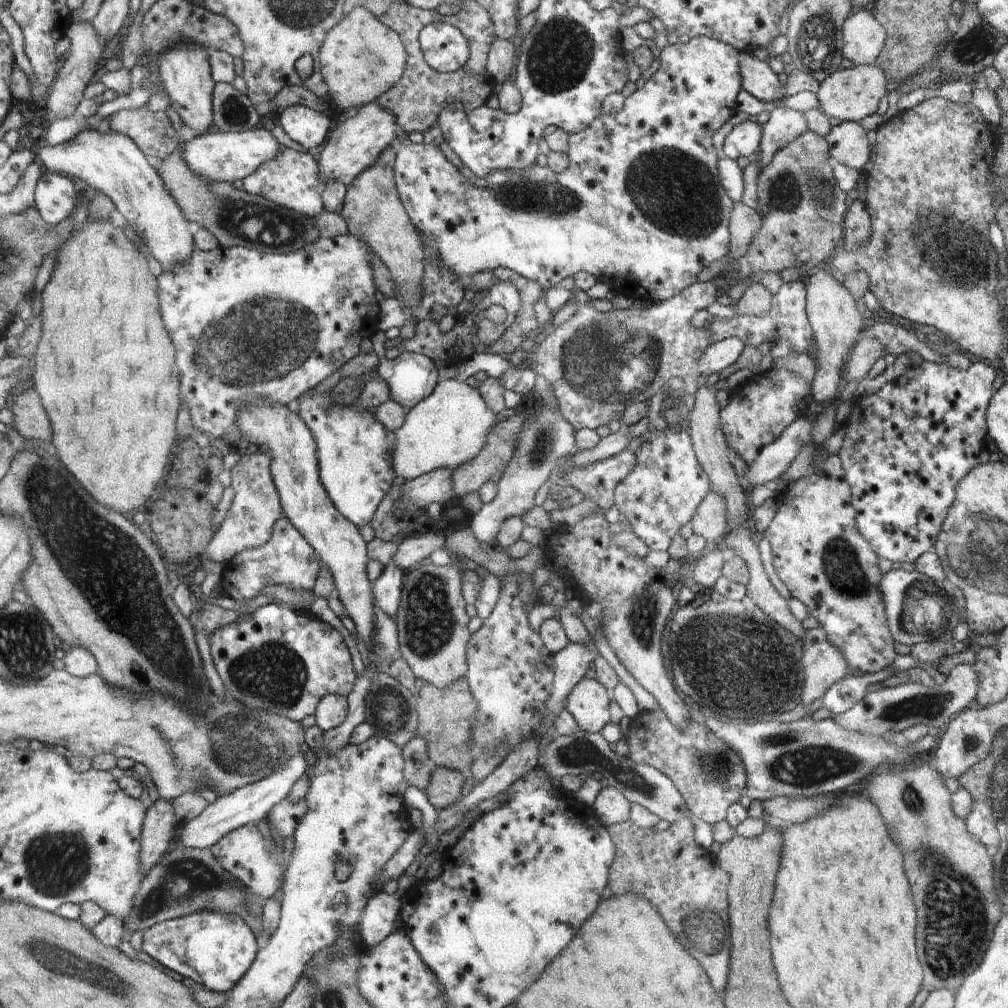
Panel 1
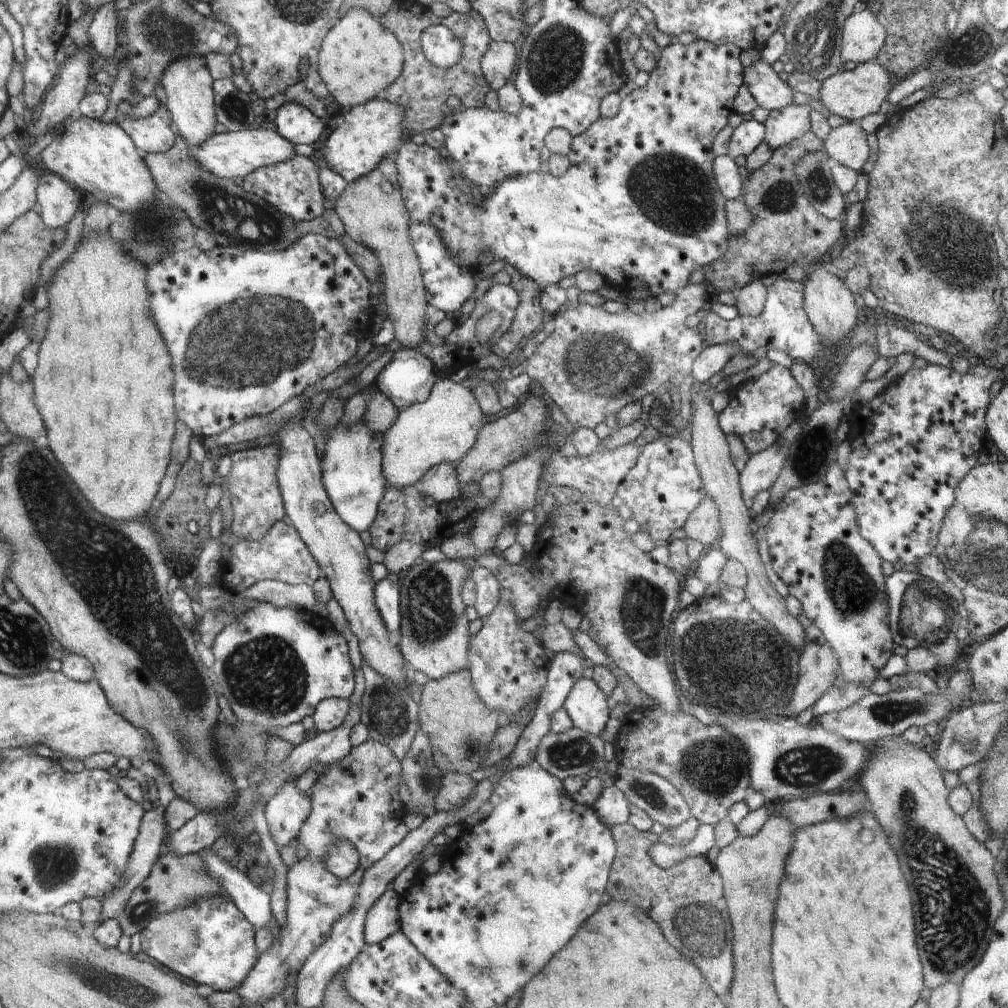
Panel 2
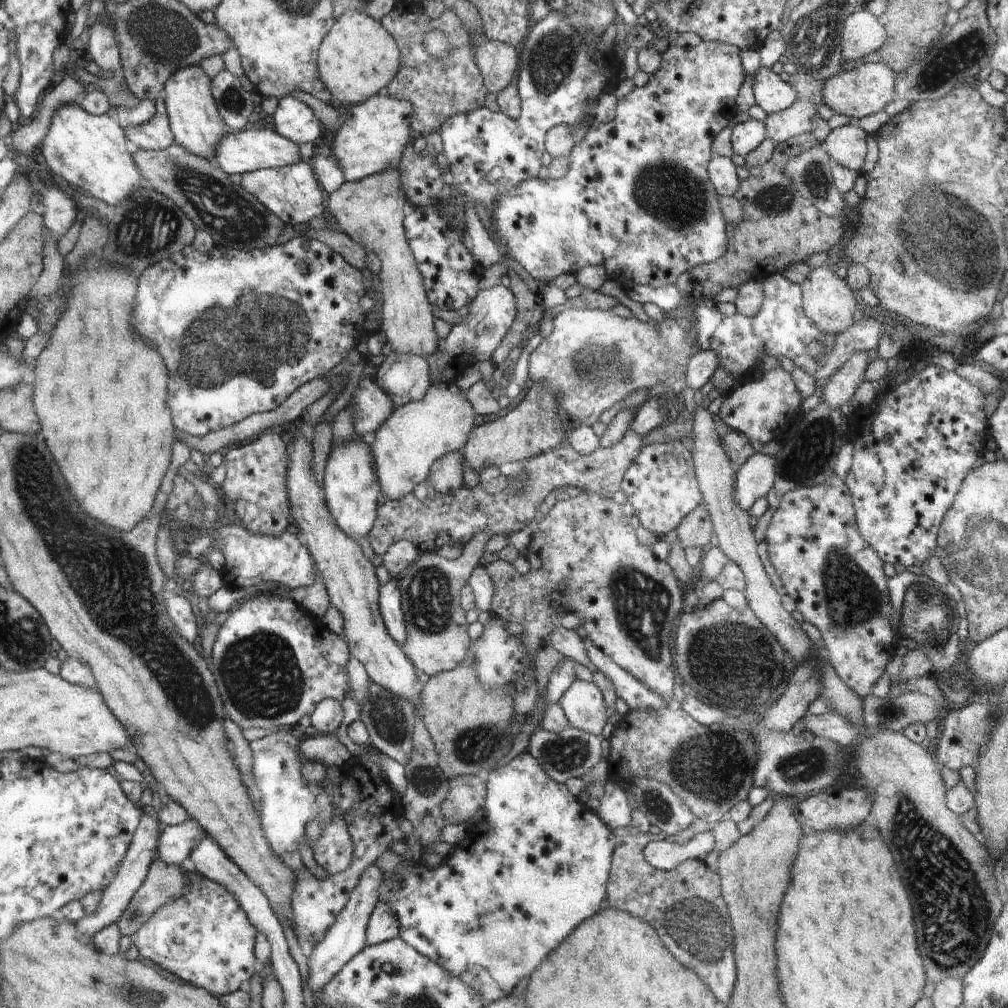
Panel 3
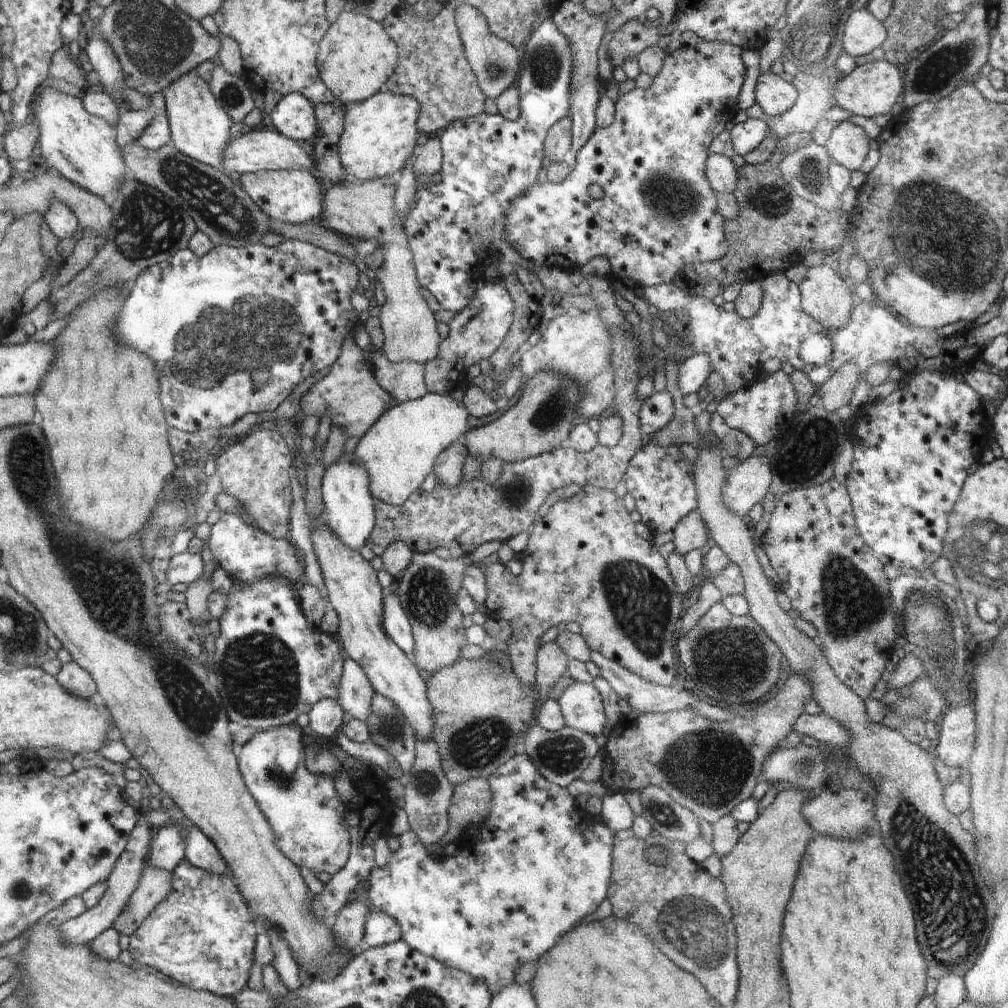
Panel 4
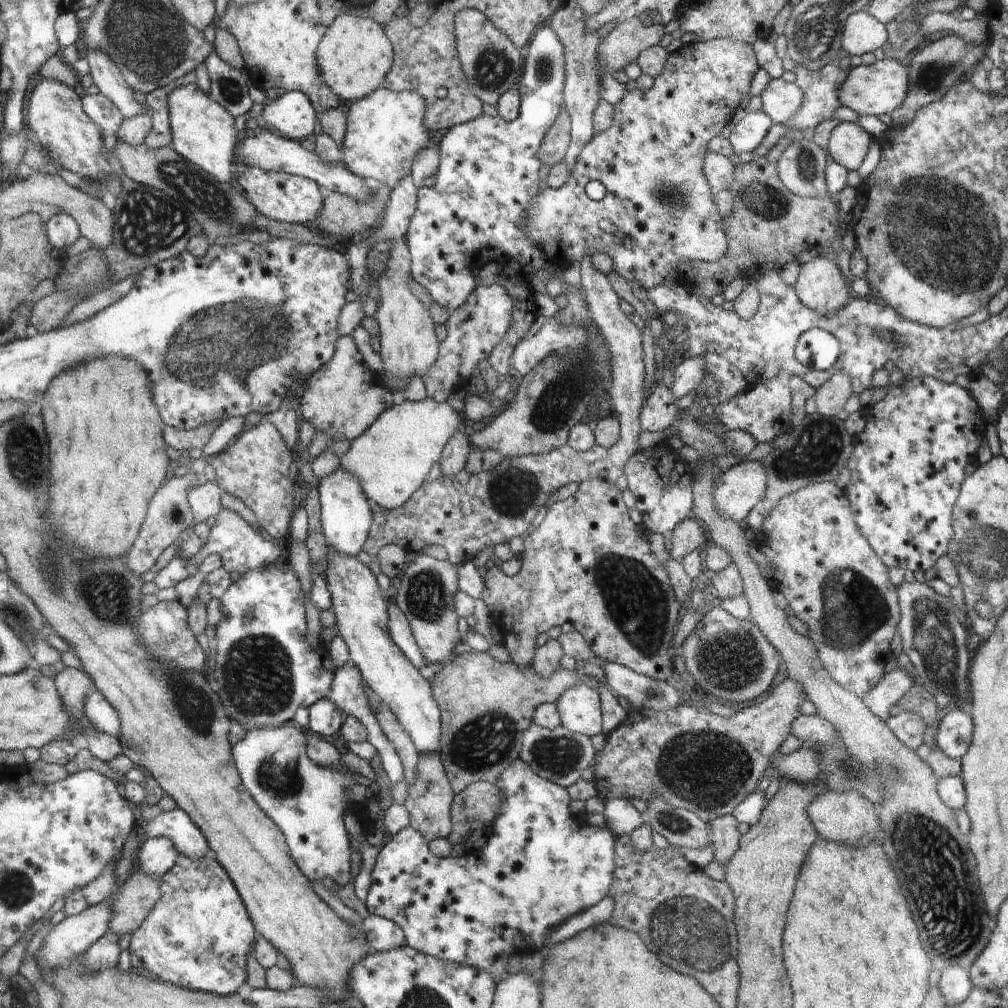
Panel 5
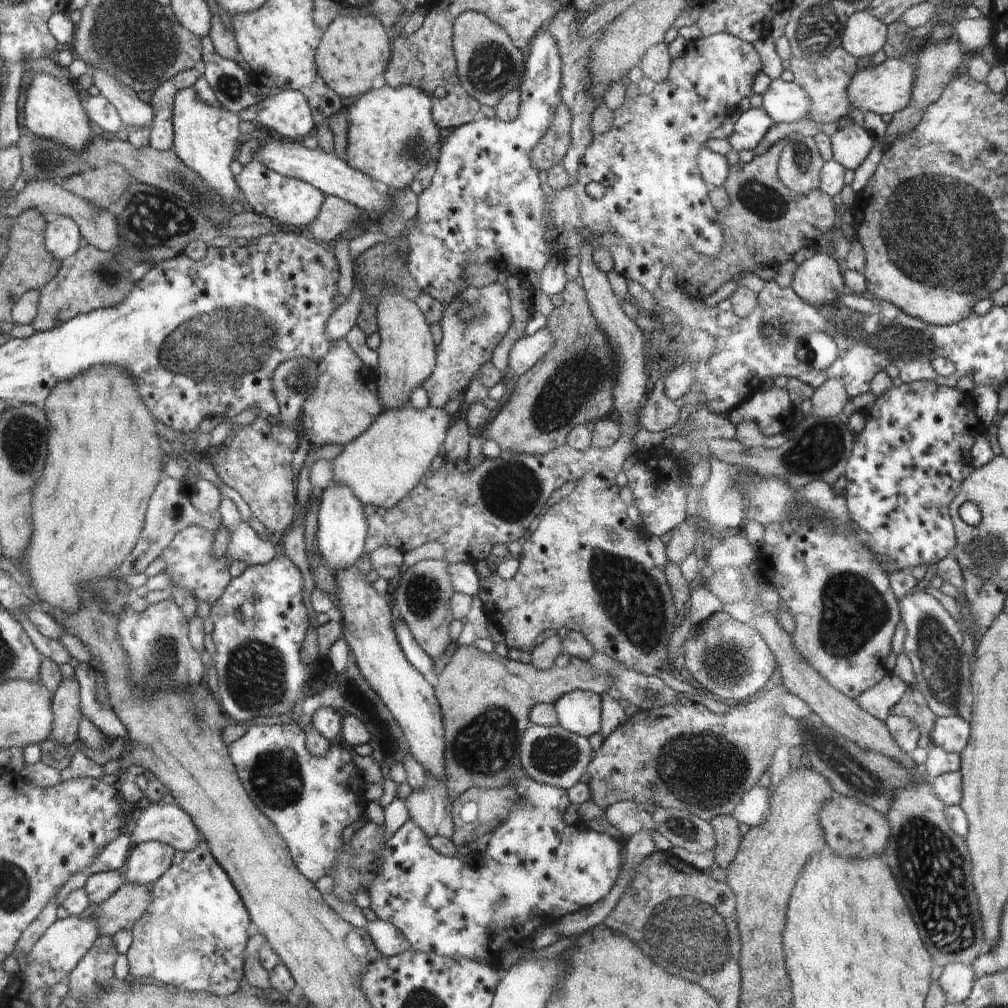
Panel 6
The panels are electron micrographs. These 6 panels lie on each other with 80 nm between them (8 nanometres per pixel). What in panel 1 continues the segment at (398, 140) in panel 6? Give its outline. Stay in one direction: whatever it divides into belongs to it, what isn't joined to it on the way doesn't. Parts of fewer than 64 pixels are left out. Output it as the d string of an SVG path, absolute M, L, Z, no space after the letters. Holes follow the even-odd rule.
M368 103L359 107L358 114L338 124L334 132L330 133L329 139L319 150L320 178L326 181L340 181L345 185L354 182L354 179L362 175L376 162L378 156L388 148L388 144L396 138L396 118L389 110L380 105Z

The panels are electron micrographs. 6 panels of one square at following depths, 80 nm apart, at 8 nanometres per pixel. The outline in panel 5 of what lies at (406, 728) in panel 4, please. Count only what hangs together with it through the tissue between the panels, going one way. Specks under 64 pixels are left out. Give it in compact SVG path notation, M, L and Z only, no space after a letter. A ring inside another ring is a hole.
M382 706L375 712L376 720L386 738L393 744L403 766L403 780L408 786L415 781L418 752L410 735L400 724L397 716L388 707Z

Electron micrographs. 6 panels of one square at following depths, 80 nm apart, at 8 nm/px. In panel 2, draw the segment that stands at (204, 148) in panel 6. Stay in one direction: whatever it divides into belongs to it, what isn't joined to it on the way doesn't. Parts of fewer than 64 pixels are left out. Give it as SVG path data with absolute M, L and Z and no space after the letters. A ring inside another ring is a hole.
M194 55L177 58L165 68L164 75L161 76L159 82L162 83L166 90L166 107L171 114L173 120L172 125L178 135L184 137L190 146L201 145L214 132L217 116L214 116L214 103L212 96L216 96L212 92L212 78L210 78L209 68L206 68L207 60L202 55Z

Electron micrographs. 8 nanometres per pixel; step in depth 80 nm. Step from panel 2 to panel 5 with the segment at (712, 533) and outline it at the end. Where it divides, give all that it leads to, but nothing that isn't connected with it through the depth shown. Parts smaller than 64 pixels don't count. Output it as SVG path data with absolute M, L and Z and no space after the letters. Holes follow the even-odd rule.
M690 516L678 523L677 527L669 535L673 544L669 553L677 561L684 559L692 550L696 550L700 544L704 545L704 532L698 526L694 516Z

